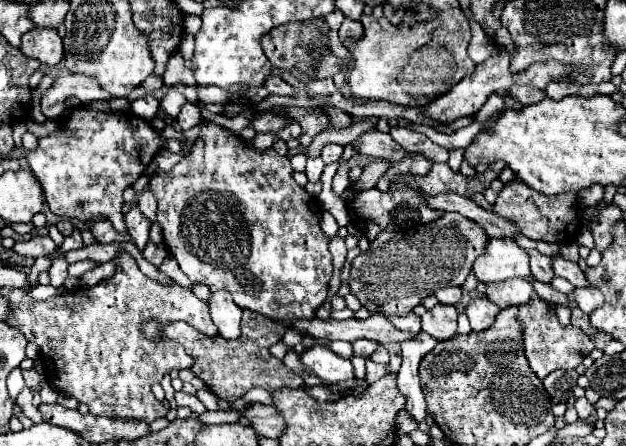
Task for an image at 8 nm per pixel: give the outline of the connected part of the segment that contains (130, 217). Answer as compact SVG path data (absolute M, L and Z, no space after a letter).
M133 206L125 214L125 228L131 234L135 246L139 250L143 250L147 246L147 242L149 242L149 228L151 228L151 224L149 224L149 220L145 220L145 216L141 216L137 206Z

